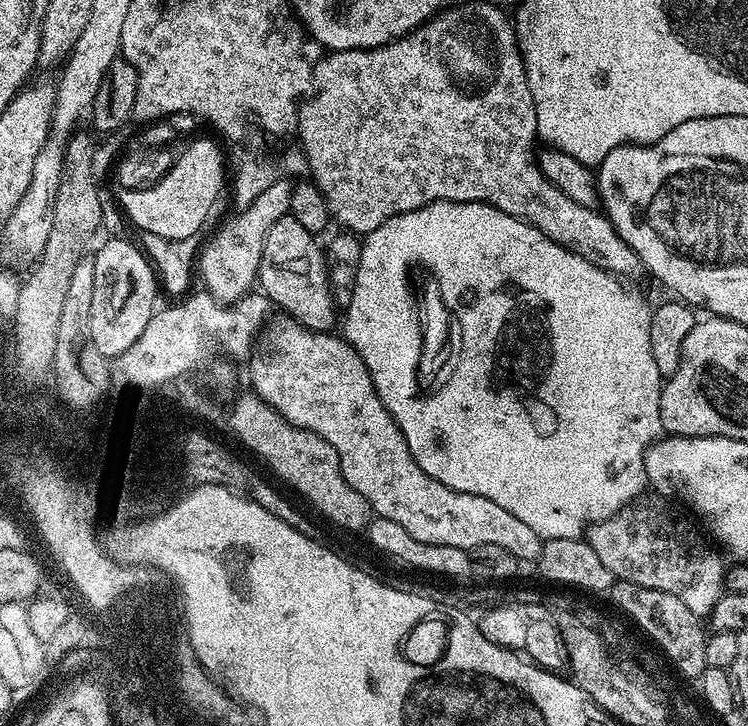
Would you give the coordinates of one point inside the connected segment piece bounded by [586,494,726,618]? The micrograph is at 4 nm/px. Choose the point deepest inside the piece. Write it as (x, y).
(647, 543)

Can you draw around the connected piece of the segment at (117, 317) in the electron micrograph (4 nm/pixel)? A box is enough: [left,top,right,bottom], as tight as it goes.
[90,240,158,358]

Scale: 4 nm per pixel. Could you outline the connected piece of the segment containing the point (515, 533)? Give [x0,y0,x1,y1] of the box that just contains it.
[247,314,542,562]

